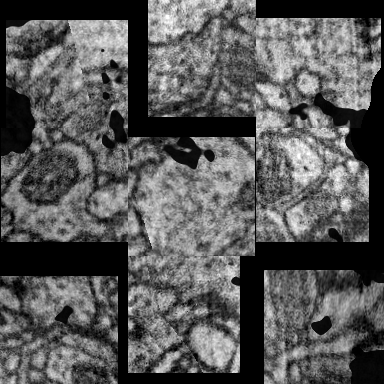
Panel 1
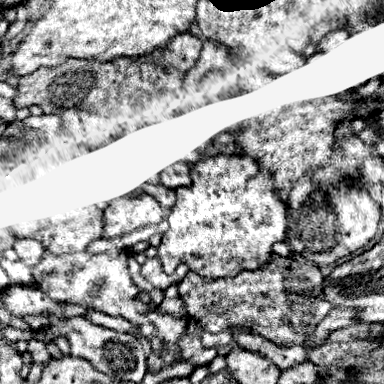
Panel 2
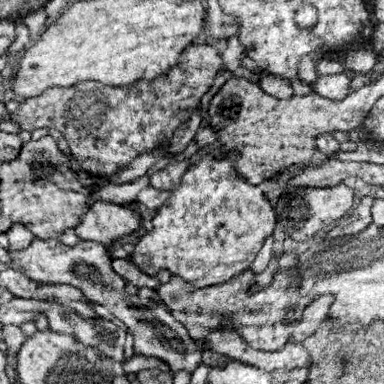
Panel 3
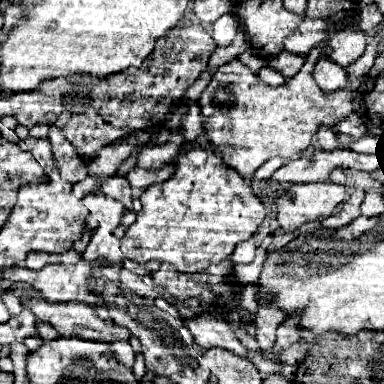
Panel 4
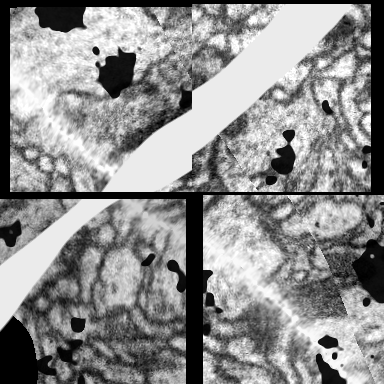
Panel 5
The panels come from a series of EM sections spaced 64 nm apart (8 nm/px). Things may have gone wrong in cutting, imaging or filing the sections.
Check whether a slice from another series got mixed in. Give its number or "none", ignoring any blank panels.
none

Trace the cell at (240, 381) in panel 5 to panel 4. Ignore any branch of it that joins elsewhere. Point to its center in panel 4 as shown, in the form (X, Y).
(208, 331)

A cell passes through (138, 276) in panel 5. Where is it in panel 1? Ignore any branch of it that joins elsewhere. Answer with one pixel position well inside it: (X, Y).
(116, 198)

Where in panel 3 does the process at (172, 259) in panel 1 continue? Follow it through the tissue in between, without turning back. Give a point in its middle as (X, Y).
(267, 316)

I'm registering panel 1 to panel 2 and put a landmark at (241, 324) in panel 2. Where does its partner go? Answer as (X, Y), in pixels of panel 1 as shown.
(202, 301)

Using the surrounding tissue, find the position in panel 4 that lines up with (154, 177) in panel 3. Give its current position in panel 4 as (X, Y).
(144, 154)

